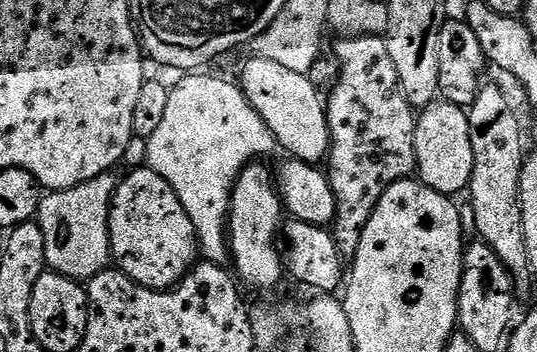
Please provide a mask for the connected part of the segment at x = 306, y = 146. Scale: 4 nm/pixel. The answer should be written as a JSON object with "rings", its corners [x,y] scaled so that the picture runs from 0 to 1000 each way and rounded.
{"rings":[[[497,165],[458,168],[454,179],[449,193],[445,247],[482,324],[482,335],[497,352],[505,381],[516,395],[518,412],[525,423],[533,420],[538,429],[533,435],[547,455],[568,455],[575,466],[596,463],[611,440],[613,361],[607,352],[603,281],[590,261],[592,241],[575,216],[549,210],[549,199],[533,199],[514,176],[497,176]]]}

